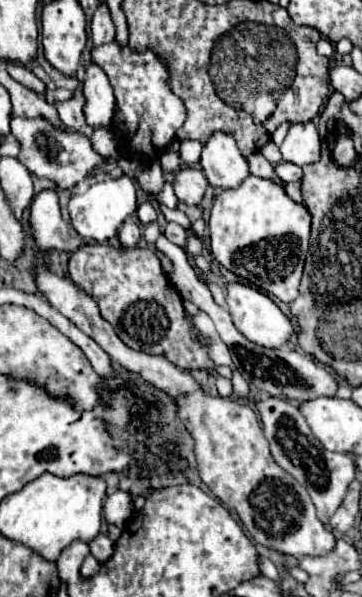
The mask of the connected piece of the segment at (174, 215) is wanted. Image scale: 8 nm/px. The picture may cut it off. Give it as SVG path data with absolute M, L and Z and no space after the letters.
M160 206L160 212L164 214L164 218L166 218L166 220L178 222L178 224L180 224L180 226L184 226L186 230L190 228L190 220L188 220L188 216L186 216L184 212L180 212L180 210L168 210L168 208L164 208L164 206Z

